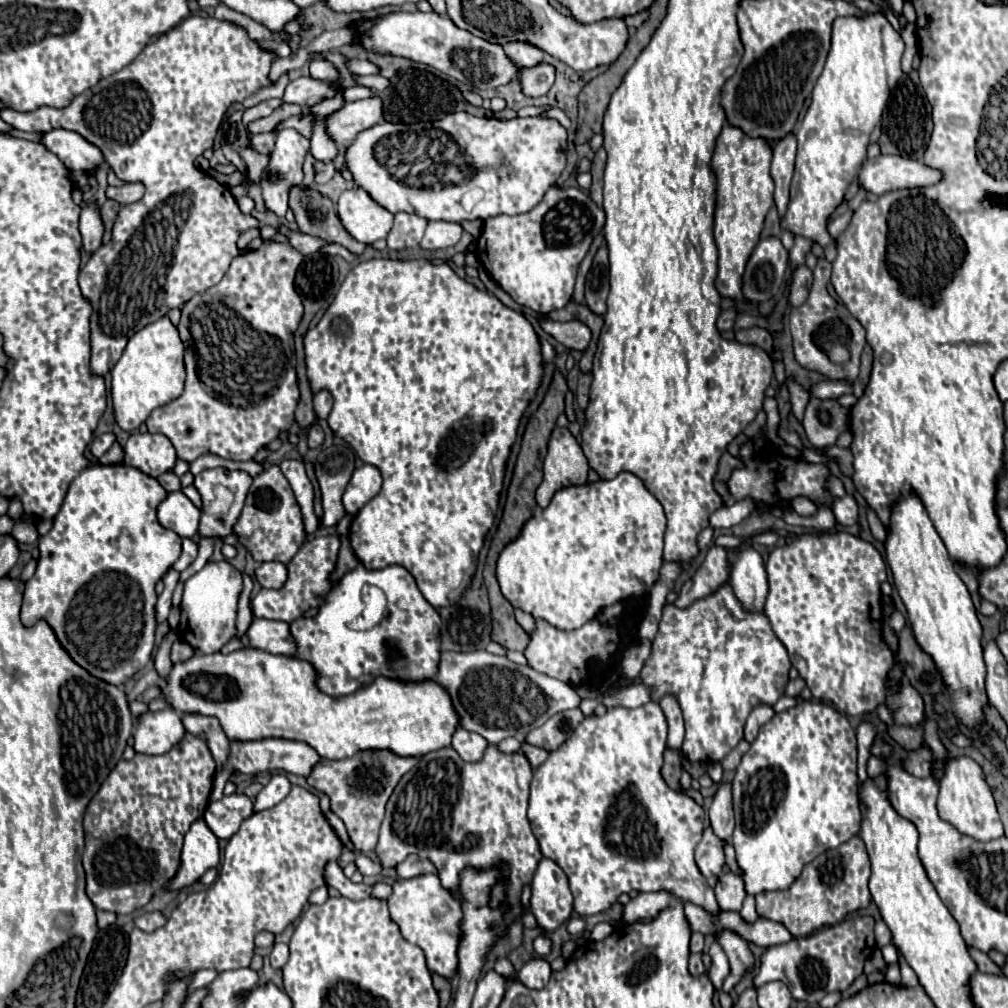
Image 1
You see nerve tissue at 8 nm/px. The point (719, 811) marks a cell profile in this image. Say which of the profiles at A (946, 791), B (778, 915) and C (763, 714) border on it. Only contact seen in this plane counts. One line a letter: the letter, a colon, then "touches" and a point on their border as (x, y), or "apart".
A: apart
B: apart
C: apart

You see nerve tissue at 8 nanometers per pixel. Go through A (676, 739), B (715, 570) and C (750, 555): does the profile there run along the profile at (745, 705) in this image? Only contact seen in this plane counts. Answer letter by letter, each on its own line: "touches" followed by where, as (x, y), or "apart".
A: touches (681, 714)
B: touches (700, 598)
C: touches (740, 600)

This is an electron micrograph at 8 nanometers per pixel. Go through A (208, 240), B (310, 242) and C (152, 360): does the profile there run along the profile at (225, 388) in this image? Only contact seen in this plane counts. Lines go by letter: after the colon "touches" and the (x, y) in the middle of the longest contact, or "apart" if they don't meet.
A: touches (213, 285)
B: touches (295, 249)
C: touches (184, 380)

